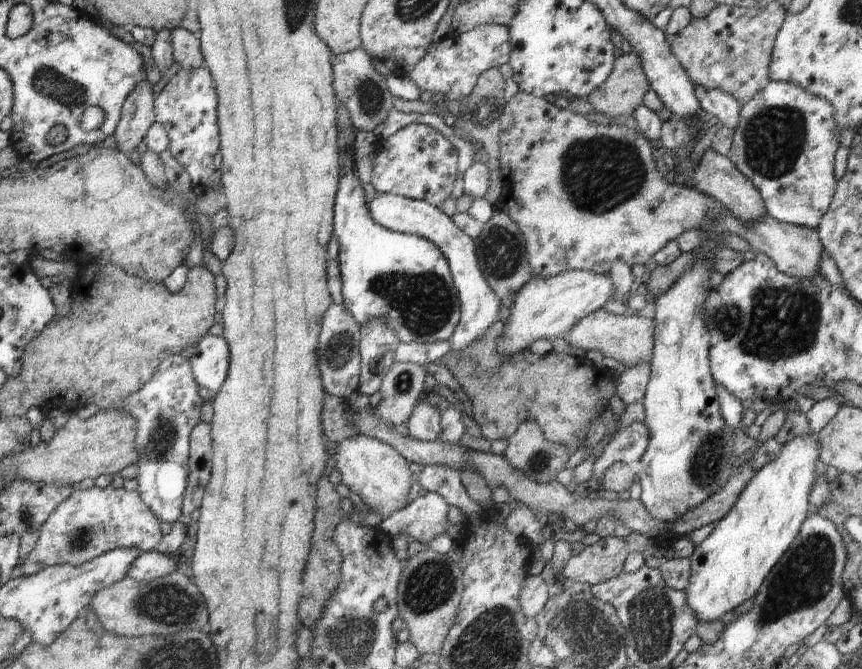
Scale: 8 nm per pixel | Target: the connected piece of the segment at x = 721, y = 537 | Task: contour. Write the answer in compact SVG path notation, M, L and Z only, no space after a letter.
M816 433L802 434L786 442L781 446L780 454L760 468L754 474L754 478L744 486L736 504L730 508L730 512L716 522L713 531L695 547L694 552L689 556L691 575L684 592L687 605L694 611L699 623L720 621L726 612L733 611L737 606L754 598L770 570L798 536L802 523L813 509L808 498L816 482L816 462L819 458L820 442Z

